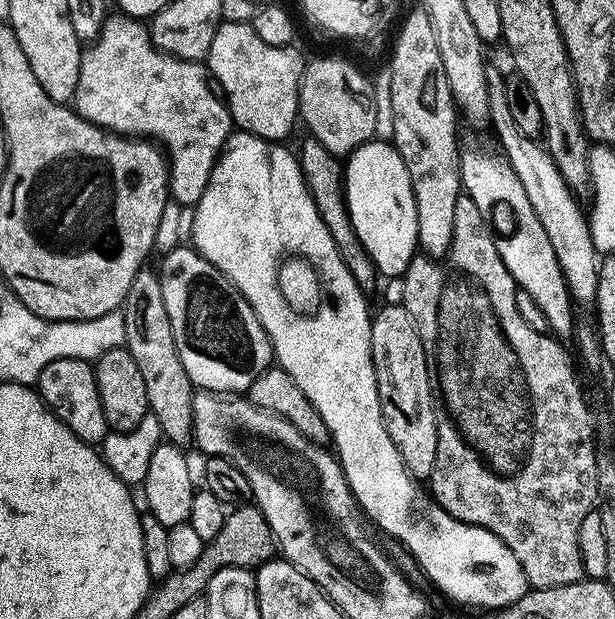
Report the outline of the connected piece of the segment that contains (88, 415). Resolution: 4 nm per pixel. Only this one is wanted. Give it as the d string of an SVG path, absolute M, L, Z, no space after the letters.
M62 358L58 362L50 362L50 366L42 370L38 391L41 400L51 408L52 413L82 442L100 446L108 439L110 429L102 410L102 398L98 394L96 370L89 361Z

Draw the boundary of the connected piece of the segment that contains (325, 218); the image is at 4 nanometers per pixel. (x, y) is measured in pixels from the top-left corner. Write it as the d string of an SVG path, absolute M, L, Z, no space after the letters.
M319 146L311 147L298 152L304 181L312 195L314 206L318 206L318 214L322 214L322 222L326 222L334 242L340 248L340 254L343 256L346 266L356 277L356 282L361 289L368 290L368 287L372 284L372 276L374 277L374 265L372 257L361 247L360 239L356 237L352 219L348 214L348 199L344 194L345 165L342 163L341 157L330 154L330 150Z

